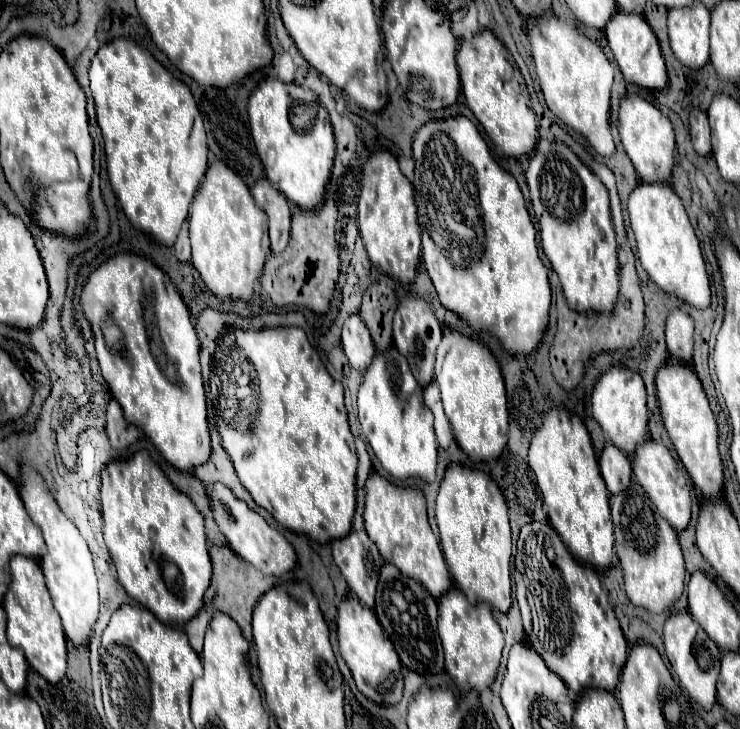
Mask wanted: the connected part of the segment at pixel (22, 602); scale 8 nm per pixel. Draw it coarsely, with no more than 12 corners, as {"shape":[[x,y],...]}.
{"shape":[[13,557],[7,639],[49,683],[67,637],[37,559]]}

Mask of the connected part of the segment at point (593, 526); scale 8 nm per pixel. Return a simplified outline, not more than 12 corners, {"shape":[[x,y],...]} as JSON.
{"shape":[[553,405],[529,465],[549,521],[595,569],[615,556],[610,493],[583,420]]}

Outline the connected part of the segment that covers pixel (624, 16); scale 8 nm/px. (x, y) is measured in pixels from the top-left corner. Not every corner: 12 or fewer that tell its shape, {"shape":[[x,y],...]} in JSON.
{"shape":[[617,11],[609,47],[623,77],[663,89],[667,69],[643,15]]}

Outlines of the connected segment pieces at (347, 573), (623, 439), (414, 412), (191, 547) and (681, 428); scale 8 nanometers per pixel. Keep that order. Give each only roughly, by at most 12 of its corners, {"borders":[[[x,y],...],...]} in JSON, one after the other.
{"borders":[[[365,531],[331,549],[351,593],[373,607],[385,563]],[[603,371],[591,411],[611,443],[633,455],[647,439],[637,371]],[[377,353],[357,395],[393,477],[435,479],[439,445],[407,359]],[[151,455],[101,473],[129,597],[183,625],[211,581],[203,515]],[[669,359],[657,399],[705,497],[723,487],[717,423],[693,367]]]}

